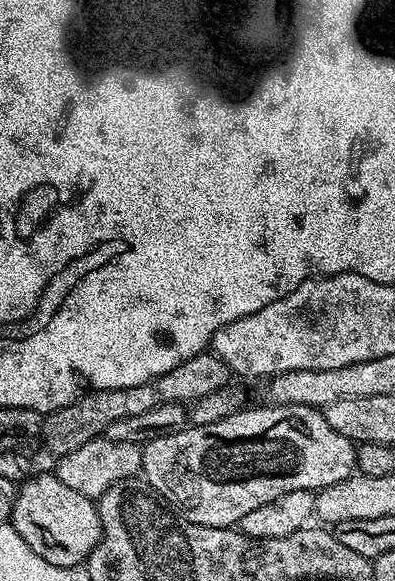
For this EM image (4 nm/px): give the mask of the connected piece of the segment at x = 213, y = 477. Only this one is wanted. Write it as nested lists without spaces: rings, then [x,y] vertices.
[[[274,403],[266,407],[268,409],[244,408],[231,417],[209,423],[208,426],[191,425],[174,433],[152,437],[142,446],[141,473],[144,478],[147,476],[146,484],[174,509],[183,521],[225,529],[238,526],[240,519],[249,515],[249,511],[255,510],[256,507],[265,507],[265,503],[273,503],[273,499],[289,491],[318,491],[333,483],[341,483],[356,472],[356,442],[345,439],[345,435],[337,435],[337,431],[329,427],[320,410],[304,405]]]

